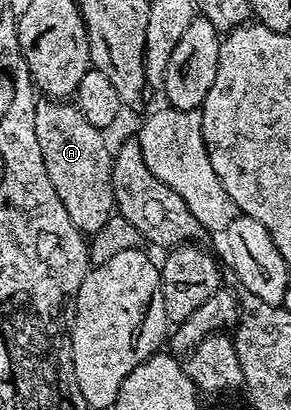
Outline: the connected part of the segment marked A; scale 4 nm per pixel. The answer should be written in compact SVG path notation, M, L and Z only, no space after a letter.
M41 101L38 102L35 113L35 137L39 137L39 150L43 153L43 165L47 165L47 177L51 177L51 185L55 185L55 193L59 193L59 201L63 201L63 209L67 209L67 217L71 219L71 225L75 225L86 236L93 236L96 231L103 229L103 225L115 211L113 206L113 161L111 152L104 147L102 132L95 125L91 125L91 121L87 121L87 117L83 117L83 113L79 113L79 109L72 102Z

